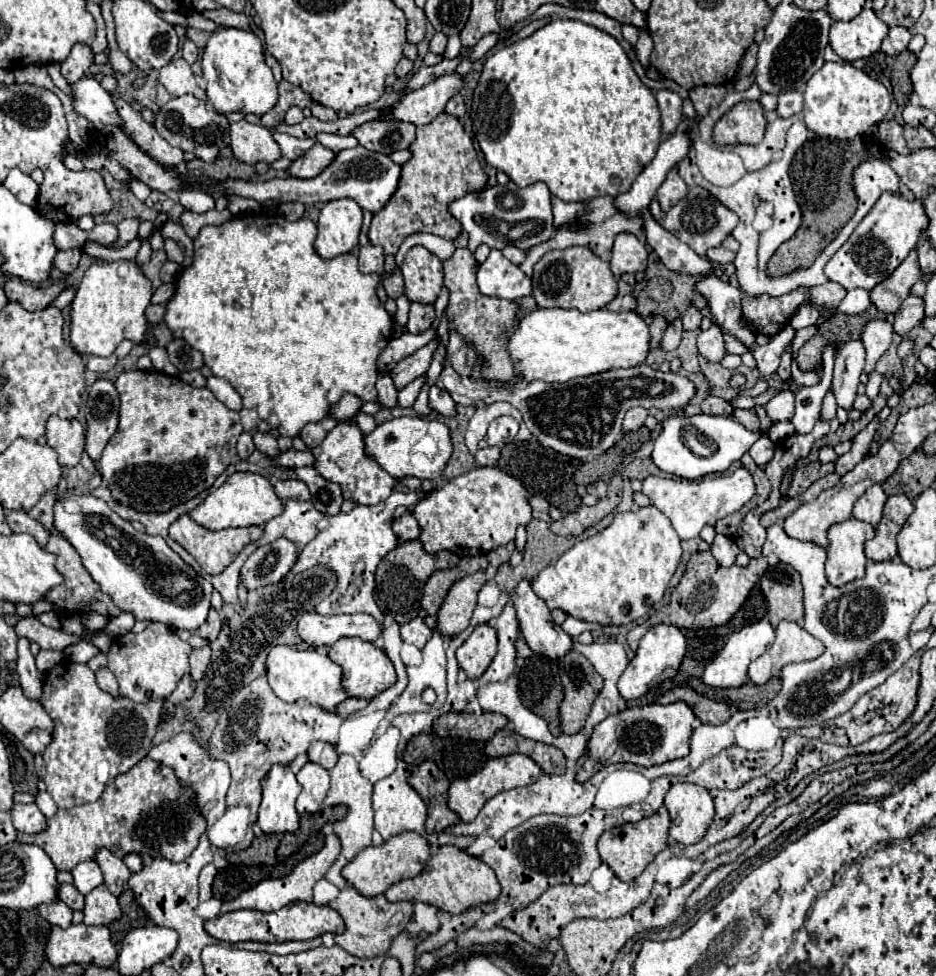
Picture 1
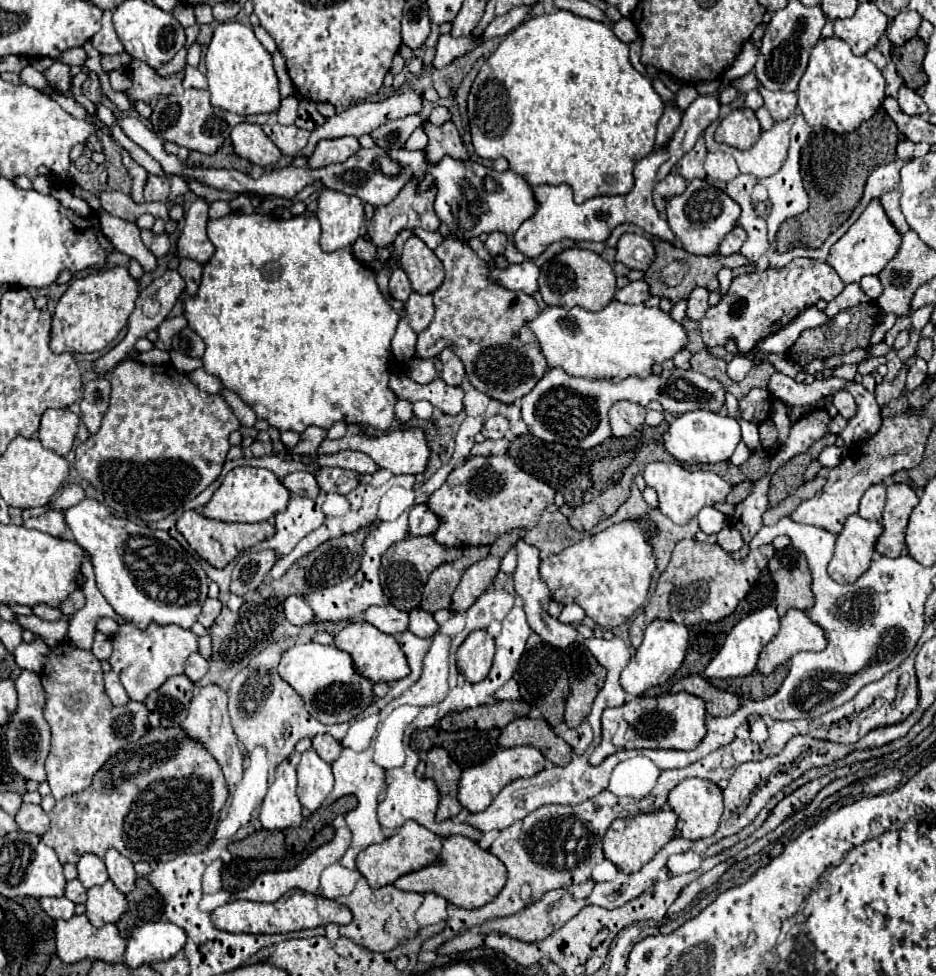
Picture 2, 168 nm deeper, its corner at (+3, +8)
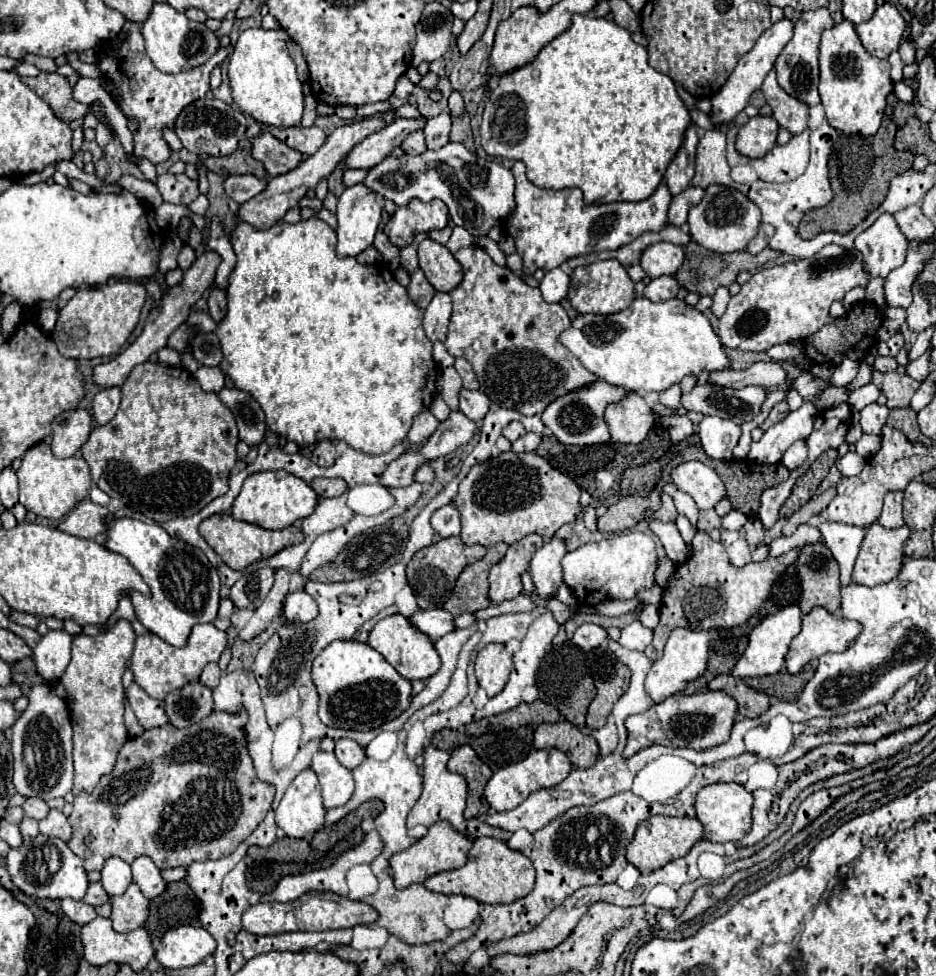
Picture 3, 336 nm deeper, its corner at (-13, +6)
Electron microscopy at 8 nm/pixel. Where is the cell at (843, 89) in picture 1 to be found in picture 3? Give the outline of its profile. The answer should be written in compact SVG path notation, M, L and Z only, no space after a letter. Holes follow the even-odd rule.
M842 20L838 26L824 30L820 42L818 92L832 128L844 134L862 134L862 136L876 134L886 110L886 98L892 90L894 82L890 80L888 60L872 58L864 50L852 22Z

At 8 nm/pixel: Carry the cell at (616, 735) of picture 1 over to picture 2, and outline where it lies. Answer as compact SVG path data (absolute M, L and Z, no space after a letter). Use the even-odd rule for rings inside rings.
M678 692L678 694L666 694L666 696L658 696L658 698L636 698L632 702L626 702L624 706L618 708L606 708L602 714L602 744L594 750L594 754L590 756L590 764L600 764L606 756L620 752L624 748L676 748L676 750L692 750L696 748L696 744L700 744L700 740L706 736L706 704L704 700L700 700L694 694L688 692ZM626 724L626 732L620 732L620 726ZM624 742L628 742L628 746L624 746Z

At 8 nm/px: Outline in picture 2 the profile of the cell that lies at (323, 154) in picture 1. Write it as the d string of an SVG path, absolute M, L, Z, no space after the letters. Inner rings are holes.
M354 136L334 138L334 140L320 140L314 154L308 158L310 168L322 168L328 164L344 162L348 156L354 156L360 150L360 142Z

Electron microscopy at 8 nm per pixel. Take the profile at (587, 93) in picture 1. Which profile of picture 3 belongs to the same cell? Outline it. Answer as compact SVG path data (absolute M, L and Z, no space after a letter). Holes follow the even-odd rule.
M574 14L572 26L568 30L564 30L560 36L556 36L552 42L548 42L530 64L502 74L502 78L498 78L496 86L492 86L484 114L482 114L480 142L482 142L482 148L490 156L502 156L508 160L522 160L526 164L526 170L528 170L528 180L538 188L552 188L552 190L580 188L584 192L586 204L606 204L606 202L618 202L618 200L638 202L638 200L646 200L662 182L666 166L670 164L670 160L678 152L684 130L688 128L688 124L690 124L690 114L688 114L684 102L680 100L672 78L656 72L648 64L646 48L636 44L630 38L628 30L616 26L608 18L598 18L592 14Z

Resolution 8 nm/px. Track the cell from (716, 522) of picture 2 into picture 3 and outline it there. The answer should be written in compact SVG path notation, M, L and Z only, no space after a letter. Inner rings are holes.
M732 510L728 512L726 516L722 516L722 530L742 530L744 524L748 522L748 516L738 512L738 510Z

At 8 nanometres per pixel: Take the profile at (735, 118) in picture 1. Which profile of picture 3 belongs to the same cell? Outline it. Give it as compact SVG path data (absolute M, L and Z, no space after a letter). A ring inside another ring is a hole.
M772 116L750 118L736 136L736 150L748 158L762 158L776 144L778 122Z

